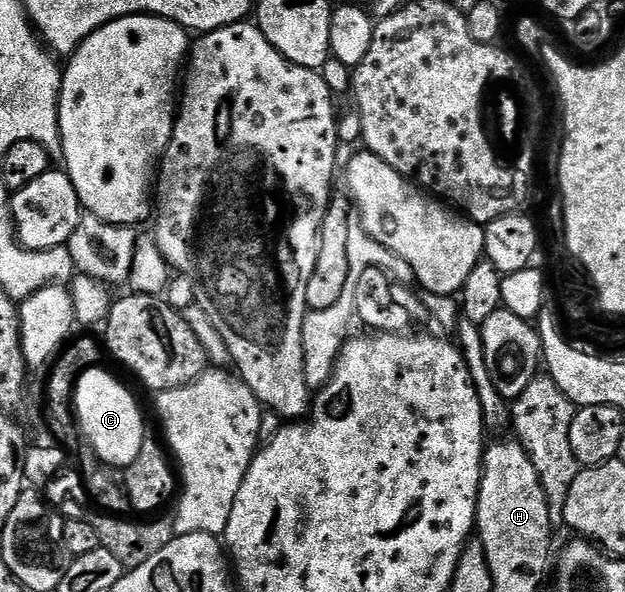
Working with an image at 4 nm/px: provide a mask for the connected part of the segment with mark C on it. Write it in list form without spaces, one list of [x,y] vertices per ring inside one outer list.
[[[91,369],[78,378],[72,392],[72,411],[77,426],[79,423],[86,434],[85,442],[89,447],[106,463],[125,469],[136,461],[148,427],[133,393],[116,376],[102,370]]]

